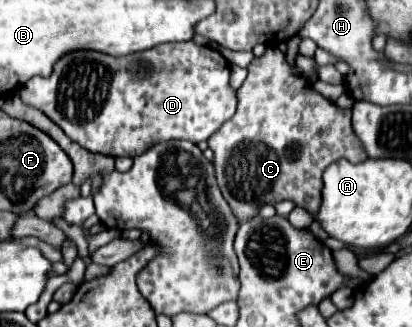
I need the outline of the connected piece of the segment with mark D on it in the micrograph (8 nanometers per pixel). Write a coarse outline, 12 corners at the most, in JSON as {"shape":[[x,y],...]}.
{"shape":[[194,41],[70,51],[22,101],[84,149],[206,141],[230,63]]}

